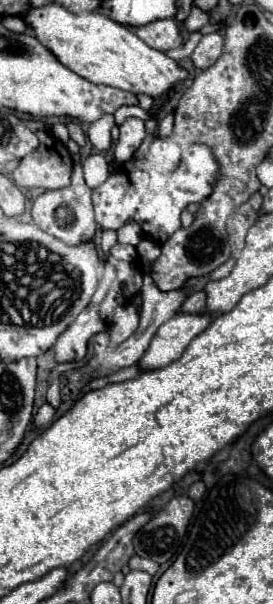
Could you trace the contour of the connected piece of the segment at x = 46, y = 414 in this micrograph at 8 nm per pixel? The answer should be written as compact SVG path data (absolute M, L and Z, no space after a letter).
M45 403L45 405L37 411L37 415L33 417L33 423L35 423L37 427L43 427L43 425L51 423L53 417L55 417L55 409L53 409L49 403Z

